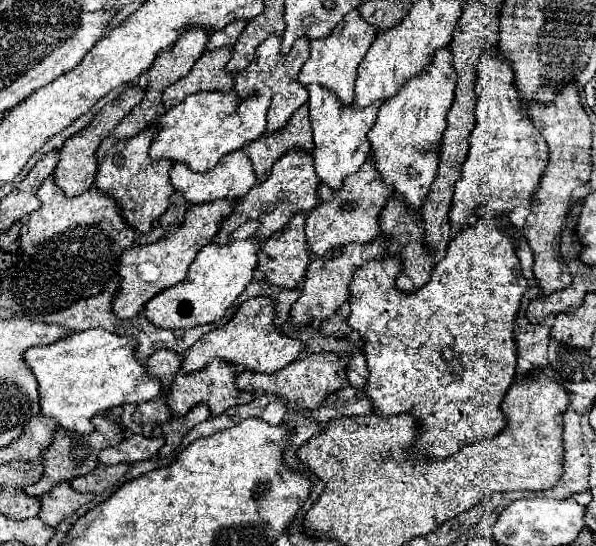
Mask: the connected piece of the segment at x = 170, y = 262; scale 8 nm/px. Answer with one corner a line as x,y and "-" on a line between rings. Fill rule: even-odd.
216,200
200,206
190,206
184,224
176,232
170,232
166,238
154,244
132,246
124,250
120,262
120,288
116,292
116,300
112,302
112,312
116,312
116,316
120,316
122,320
132,318
152,296
156,296
164,288
182,282
188,276
188,268
194,262
198,250
212,242
214,234
220,228
220,222
232,212
232,206
234,200

